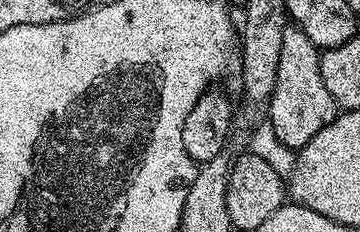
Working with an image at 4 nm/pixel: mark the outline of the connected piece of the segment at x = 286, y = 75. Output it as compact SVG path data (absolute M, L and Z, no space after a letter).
M290 25L286 33L282 33L282 54L278 56L278 77L274 77L272 98L266 104L268 111L267 122L274 129L278 141L282 145L299 149L318 133L318 129L326 129L330 121L334 121L338 108L322 81L322 68L320 66L321 48L306 37L301 27Z

